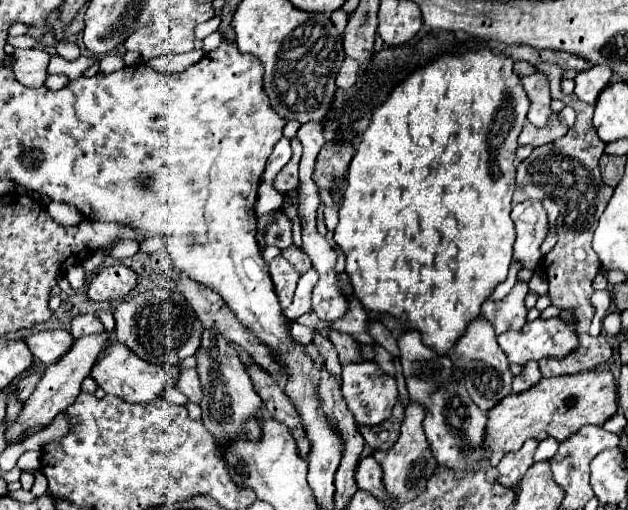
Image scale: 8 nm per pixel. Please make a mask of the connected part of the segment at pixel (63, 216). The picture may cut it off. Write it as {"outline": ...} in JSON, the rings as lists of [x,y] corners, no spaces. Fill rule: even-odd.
{"outline":[[[50,201],[49,205],[46,206],[46,210],[54,221],[62,224],[62,226],[77,226],[85,219],[74,206],[66,203]]]}

